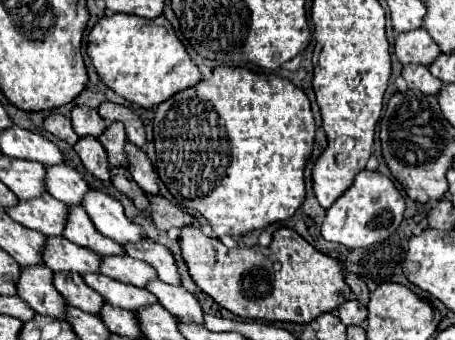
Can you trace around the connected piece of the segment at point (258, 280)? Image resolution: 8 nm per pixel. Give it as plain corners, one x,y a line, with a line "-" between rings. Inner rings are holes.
188,224
180,232
180,248
182,248
182,258
188,264
188,272
192,280
198,284
198,288
204,290
208,296
212,296
220,306
242,318
282,320
282,322
286,320
286,322
306,324
316,320
324,312
336,310
342,302
350,300
350,288
342,276
342,262
318,252
296,230
286,226
274,232
272,244
266,248
264,246
226,248
218,238
210,238
198,226

